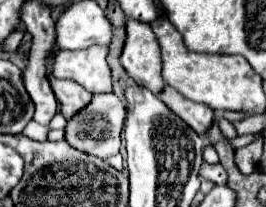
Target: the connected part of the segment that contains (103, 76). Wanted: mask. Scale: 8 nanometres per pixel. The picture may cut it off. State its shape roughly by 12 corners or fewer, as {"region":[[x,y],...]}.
{"region":[[107,48],[57,50],[53,76],[111,92]]}

